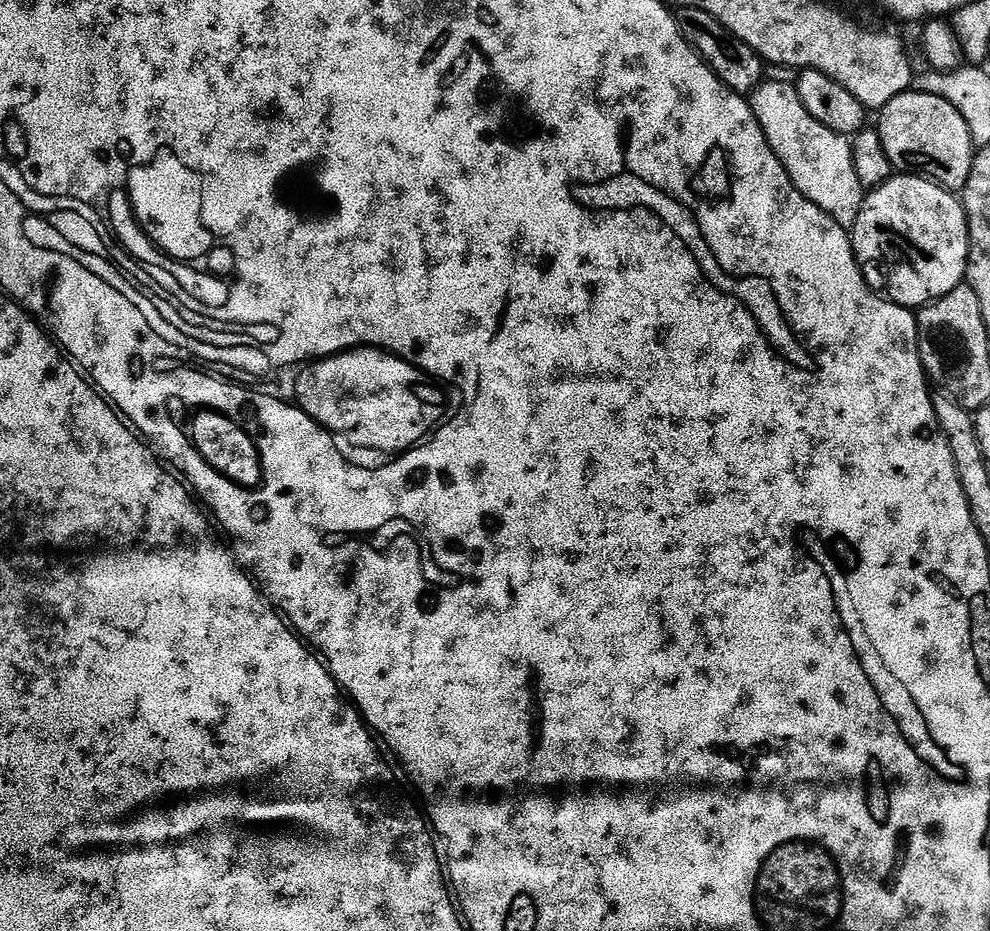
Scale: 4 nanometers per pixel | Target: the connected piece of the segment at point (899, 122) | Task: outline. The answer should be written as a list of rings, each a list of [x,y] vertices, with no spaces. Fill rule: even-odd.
[[[909,90],[898,94],[898,98],[894,98],[885,108],[879,109],[878,131],[886,158],[892,163],[893,169],[904,174],[923,174],[927,179],[937,182],[948,182],[944,180],[963,182],[967,180],[972,169],[974,145],[966,118],[962,118],[959,110],[945,96],[938,96],[931,90],[916,91]]]

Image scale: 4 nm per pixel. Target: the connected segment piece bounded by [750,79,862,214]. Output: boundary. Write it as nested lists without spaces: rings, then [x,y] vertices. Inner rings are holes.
[[[767,80],[752,89],[750,107],[770,150],[774,150],[780,159],[780,165],[784,167],[790,183],[826,213],[835,213],[835,208],[845,208],[848,214],[855,213],[860,207],[862,189],[852,166],[849,137],[822,126],[814,119],[802,106],[795,83]]]

